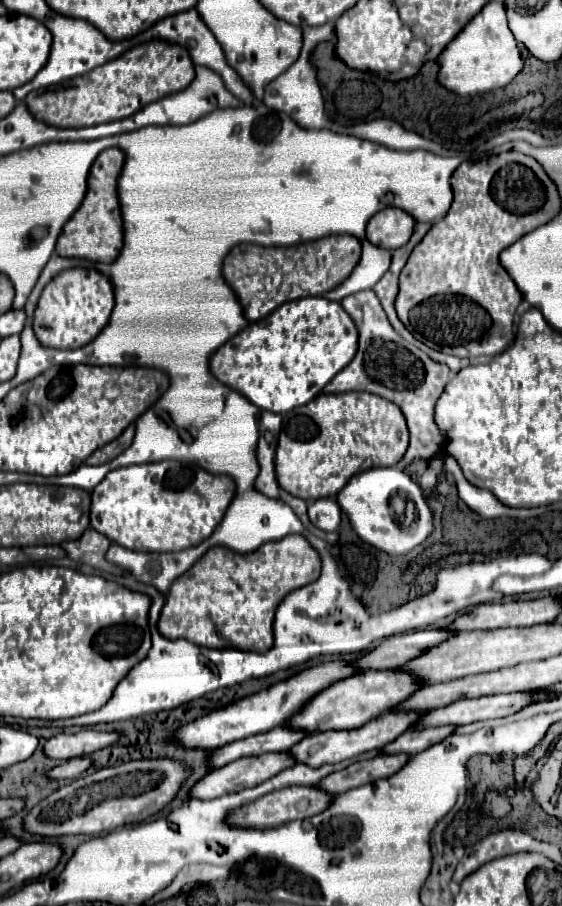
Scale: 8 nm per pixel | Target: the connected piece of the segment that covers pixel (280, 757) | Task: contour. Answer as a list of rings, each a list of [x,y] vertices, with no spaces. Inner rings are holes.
[[[268,752],[252,758],[240,758],[210,772],[192,788],[192,798],[218,798],[230,792],[252,788],[278,772],[294,766],[296,758],[290,752]]]

